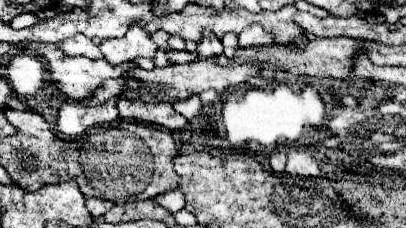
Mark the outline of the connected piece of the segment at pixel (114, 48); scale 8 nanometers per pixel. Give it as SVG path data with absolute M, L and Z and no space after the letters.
M132 25L128 33L120 39L106 39L102 41L102 55L110 65L120 65L124 61L132 61L136 57L154 59L156 55L156 43L150 39L150 35L140 29L140 25Z

